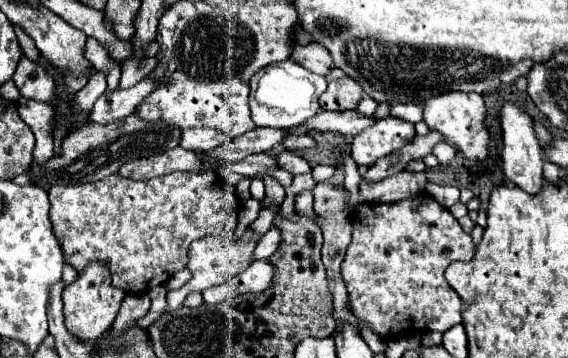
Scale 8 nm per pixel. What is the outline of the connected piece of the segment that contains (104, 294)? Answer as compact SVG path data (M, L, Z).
M93 262L93 266L87 266L79 274L73 286L67 286L63 290L63 316L65 316L67 332L81 342L97 340L105 330L111 328L123 298L125 298L125 292L111 286L109 272L101 264Z

